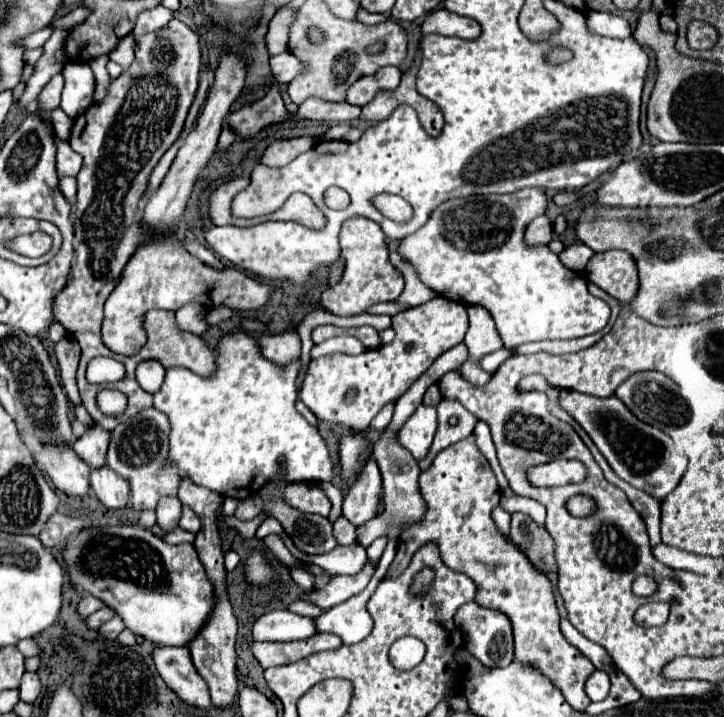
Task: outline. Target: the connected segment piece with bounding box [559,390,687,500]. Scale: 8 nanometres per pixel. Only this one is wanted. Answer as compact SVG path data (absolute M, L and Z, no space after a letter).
M561 390L559 406L567 408L567 412L591 436L591 440L601 450L601 454L607 458L609 466L615 470L619 478L623 478L635 488L643 488L655 494L659 500L665 500L665 496L675 490L687 466L685 454L677 452L671 438L659 428L653 428L637 420L637 416L633 420L631 410L617 396L599 398L599 396L579 394L573 390Z

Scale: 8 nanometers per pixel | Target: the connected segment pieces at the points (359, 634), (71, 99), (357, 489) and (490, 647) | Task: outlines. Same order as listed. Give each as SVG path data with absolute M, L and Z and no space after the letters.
M389 540L387 548L379 560L379 566L377 566L379 572L371 578L369 586L361 594L357 594L357 596L349 598L347 602L333 606L331 610L317 616L315 618L317 632L335 634L343 640L343 644L355 644L355 642L363 640L365 636L369 636L369 632L373 628L373 620L367 612L367 602L373 596L373 592L377 590L379 582L383 580L387 566L395 558L395 550L397 550L397 540Z
M65 64L63 78L65 88L61 98L61 110L69 118L75 118L93 104L95 78L89 64Z
M367 460L361 476L347 488L343 498L343 518L351 524L363 524L377 514L381 504L383 488L381 488L381 474L377 472L377 462Z
M469 602L465 606L459 608L459 612L455 614L455 622L461 626L463 630L463 642L467 652L481 660L481 664L485 664L487 668L505 668L513 662L513 634L511 634L511 624L509 620L495 610L483 608L475 602Z

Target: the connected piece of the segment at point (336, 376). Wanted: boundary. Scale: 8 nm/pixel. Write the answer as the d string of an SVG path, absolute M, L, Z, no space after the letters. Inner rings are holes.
M437 295L431 302L403 310L401 314L393 316L391 328L397 332L397 336L387 346L368 349L357 356L337 353L309 362L303 384L299 388L299 398L319 420L333 422L351 430L365 430L385 404L401 398L401 394L421 374L425 374L427 368L443 352L451 350L463 340L467 332L467 312L463 304ZM407 346L411 346L411 350L407 350ZM349 388L359 390L357 398L351 404L347 404L343 398Z

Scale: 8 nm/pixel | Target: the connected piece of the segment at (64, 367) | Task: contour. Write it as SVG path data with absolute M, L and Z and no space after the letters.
M65 336L55 344L55 358L59 366L59 374L63 380L63 386L67 390L67 396L73 406L81 406L81 396L75 384L75 372L77 372L77 362L79 362L79 344L71 338Z

